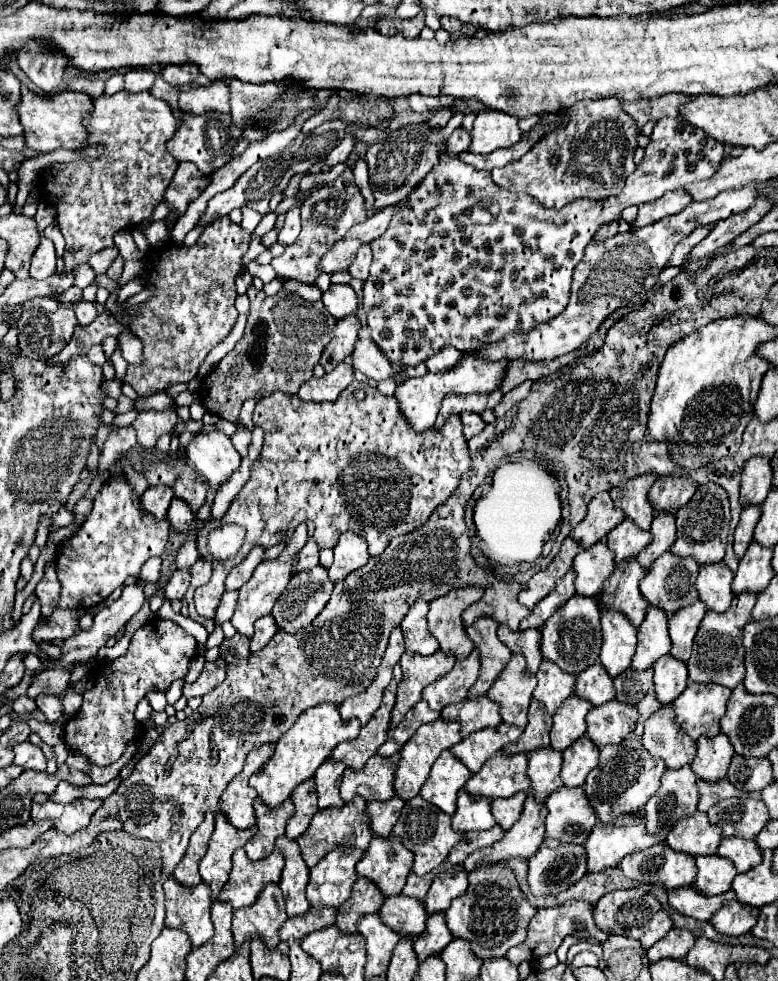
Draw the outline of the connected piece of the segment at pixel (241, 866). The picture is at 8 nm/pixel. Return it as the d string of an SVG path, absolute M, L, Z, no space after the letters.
M237 850L233 854L233 870L229 874L229 882L219 892L221 902L229 902L233 908L245 908L255 904L263 888L271 882L279 882L283 870L283 856L279 850L269 854L265 860L249 860L245 850Z

